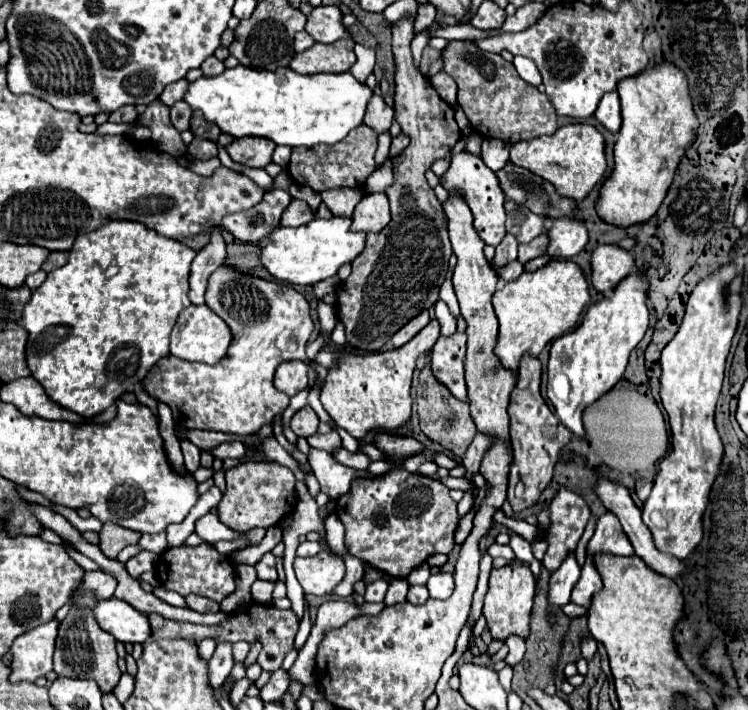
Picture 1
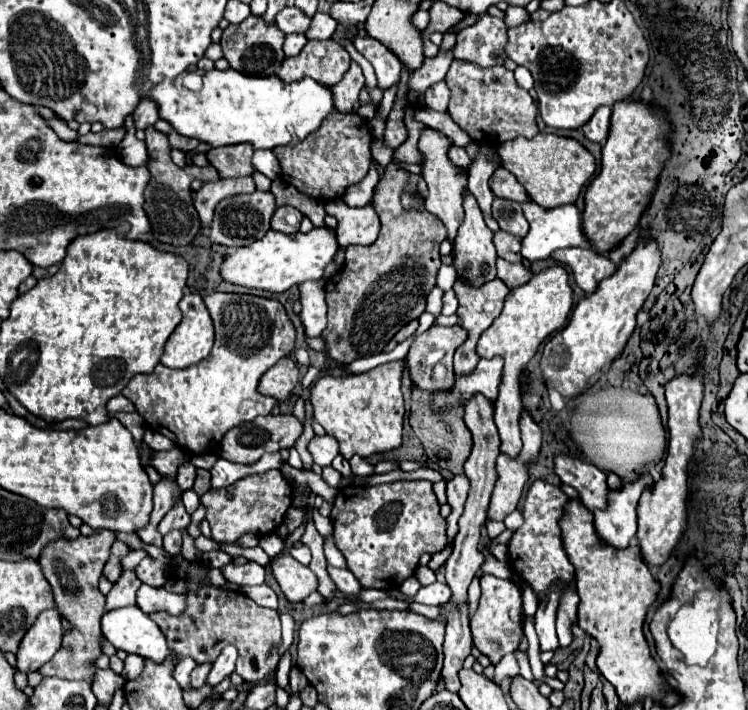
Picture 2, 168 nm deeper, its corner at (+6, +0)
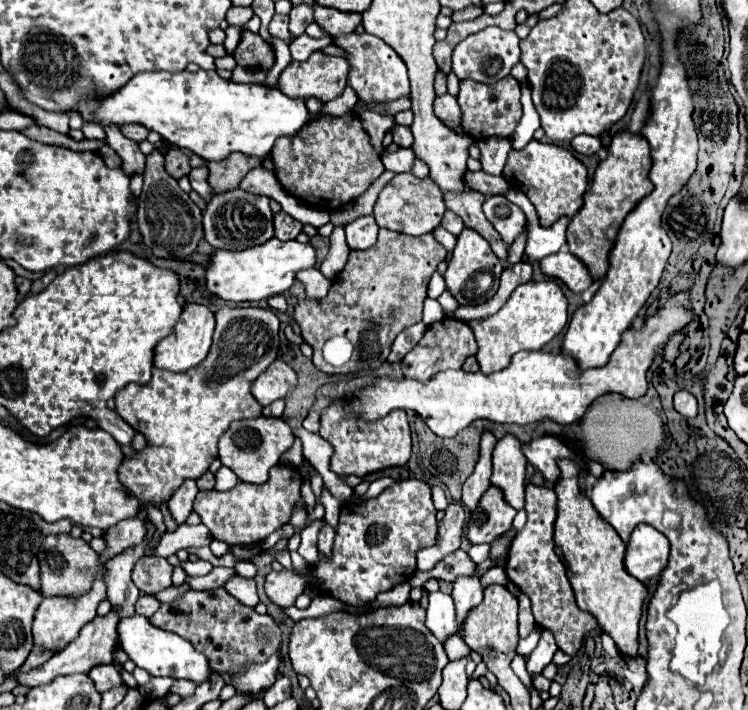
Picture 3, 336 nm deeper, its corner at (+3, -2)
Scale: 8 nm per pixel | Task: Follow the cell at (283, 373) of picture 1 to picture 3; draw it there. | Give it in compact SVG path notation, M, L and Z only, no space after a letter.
M275 360L265 372L259 374L259 378L253 382L251 392L261 406L267 406L279 398L285 398L295 386L297 386L295 370L287 362Z

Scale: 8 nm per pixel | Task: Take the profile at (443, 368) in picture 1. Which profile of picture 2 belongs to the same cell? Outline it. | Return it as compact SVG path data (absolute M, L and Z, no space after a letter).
M434 324L424 334L418 334L412 340L410 350L406 354L406 368L410 372L412 384L426 392L448 390L454 384L452 356L458 350L458 346L462 346L462 342L466 342L466 338L468 338L468 334L462 326L440 326L440 324Z

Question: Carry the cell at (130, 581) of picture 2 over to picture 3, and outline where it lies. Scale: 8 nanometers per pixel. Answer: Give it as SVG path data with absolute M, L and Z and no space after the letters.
M111 610L107 616L95 616L85 628L81 628L79 636L73 640L73 644L69 644L69 648L53 654L43 666L27 672L27 674L15 674L15 678L19 680L19 684L25 684L25 686L39 686L39 684L49 684L53 678L61 676L61 674L87 674L91 668L95 666L101 666L101 664L113 664L113 646L117 642L117 632L115 632L115 626L117 626L117 620L119 614L115 610Z

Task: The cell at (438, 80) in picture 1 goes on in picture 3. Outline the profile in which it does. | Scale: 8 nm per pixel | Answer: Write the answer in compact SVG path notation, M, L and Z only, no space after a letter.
M443 94L435 98L435 114L439 116L439 120L443 120L445 124L453 126L459 124L461 118L461 108L457 104L457 98L451 94Z

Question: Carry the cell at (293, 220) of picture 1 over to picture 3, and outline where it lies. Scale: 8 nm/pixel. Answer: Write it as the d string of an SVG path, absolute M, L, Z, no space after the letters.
M287 212L275 214L275 238L279 240L295 240L303 232L303 224L291 218Z

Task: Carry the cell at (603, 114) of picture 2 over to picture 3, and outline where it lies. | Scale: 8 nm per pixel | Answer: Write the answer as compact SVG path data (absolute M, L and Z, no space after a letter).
M579 134L571 140L571 146L581 152L581 154L595 154L601 148L601 136L589 136L589 134Z

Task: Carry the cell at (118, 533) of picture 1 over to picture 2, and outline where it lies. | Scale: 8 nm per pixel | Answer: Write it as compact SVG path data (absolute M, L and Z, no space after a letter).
M100 530L100 532L94 532L92 536L78 536L74 540L58 538L42 550L38 562L44 570L44 578L52 586L56 608L74 626L68 634L64 634L62 648L54 654L54 658L38 670L42 676L58 676L68 680L92 682L92 676L96 672L94 660L102 654L100 652L100 638L102 638L100 618L104 614L104 600L106 600L106 596L102 596L98 590L98 580L102 576L102 568L106 560L110 558L112 542L114 542L114 532Z

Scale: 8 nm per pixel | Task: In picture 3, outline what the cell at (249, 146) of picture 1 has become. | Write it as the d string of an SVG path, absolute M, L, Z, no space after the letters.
M241 152L229 154L225 160L219 162L207 162L209 168L209 184L215 192L227 192L239 186L239 182L245 178L249 170L253 170L253 158L245 156Z

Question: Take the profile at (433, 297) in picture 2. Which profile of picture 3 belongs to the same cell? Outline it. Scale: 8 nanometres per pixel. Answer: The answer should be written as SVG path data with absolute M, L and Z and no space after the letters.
M435 272L433 278L431 278L431 282L429 282L429 292L427 292L427 296L429 296L429 298L439 298L439 296L443 294L443 290L445 290L445 280L443 280L443 276L439 276L439 274Z

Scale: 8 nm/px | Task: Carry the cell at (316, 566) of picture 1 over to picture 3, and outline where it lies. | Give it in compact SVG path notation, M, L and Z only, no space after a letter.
M271 570L267 574L265 592L281 608L293 606L297 596L303 594L303 590L305 590L305 580L291 570L281 570L281 572Z

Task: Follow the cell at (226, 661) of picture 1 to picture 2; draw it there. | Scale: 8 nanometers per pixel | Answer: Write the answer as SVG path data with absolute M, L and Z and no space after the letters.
M200 664L200 666L196 666L196 668L192 670L192 674L190 674L190 686L192 686L192 688L204 686L208 672L210 672L210 664Z

